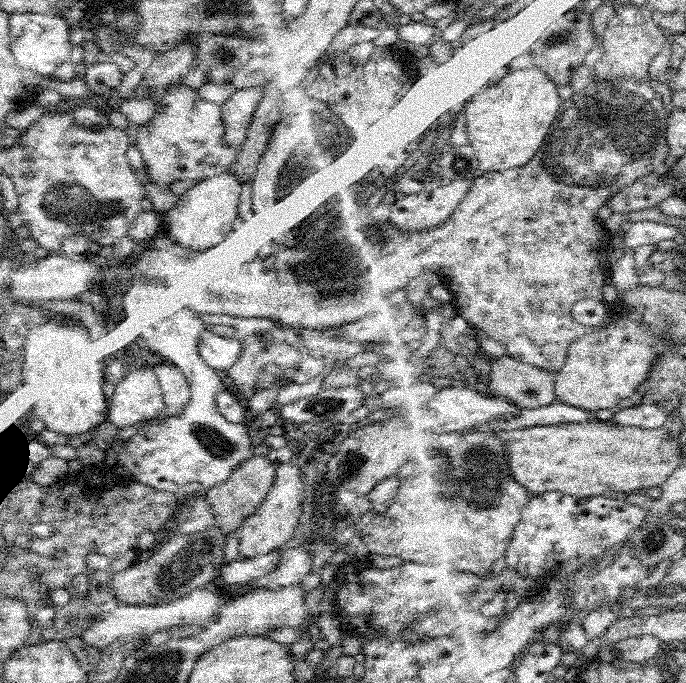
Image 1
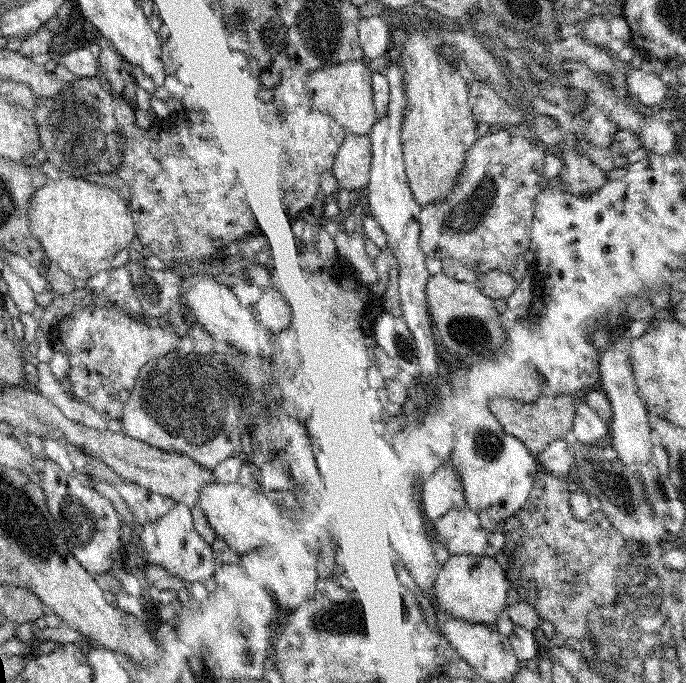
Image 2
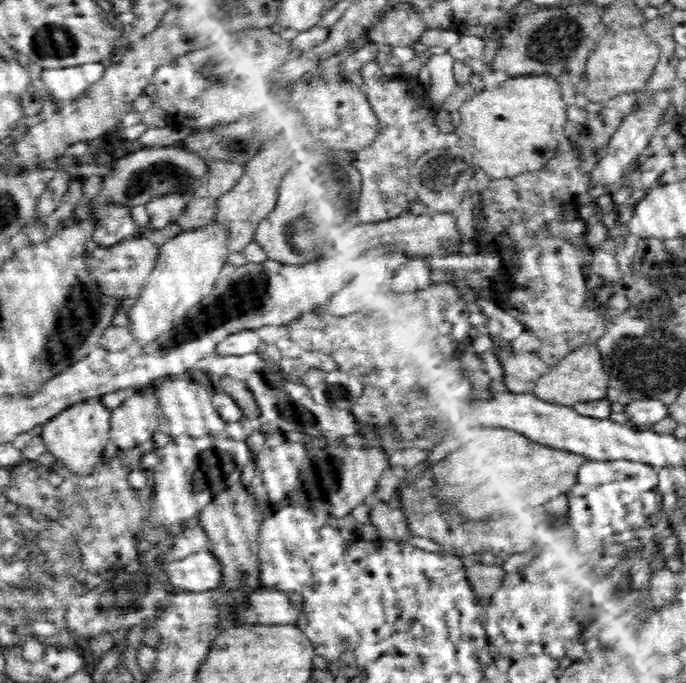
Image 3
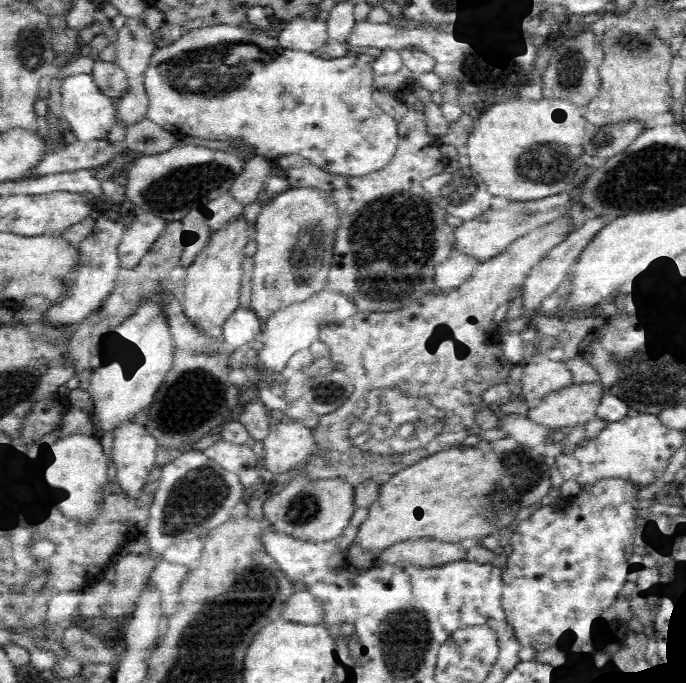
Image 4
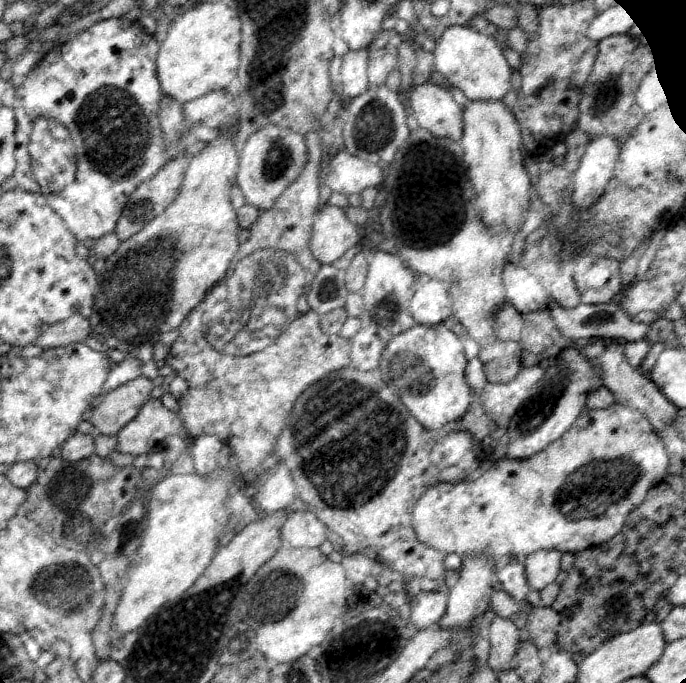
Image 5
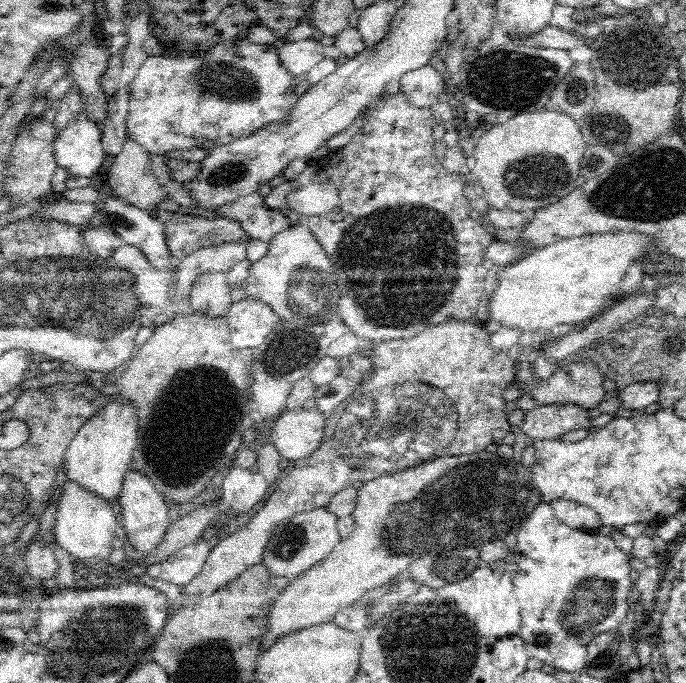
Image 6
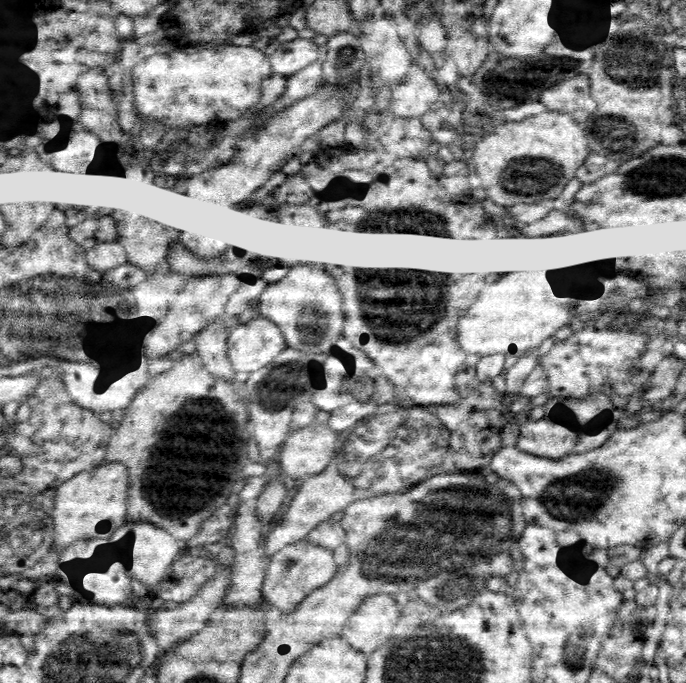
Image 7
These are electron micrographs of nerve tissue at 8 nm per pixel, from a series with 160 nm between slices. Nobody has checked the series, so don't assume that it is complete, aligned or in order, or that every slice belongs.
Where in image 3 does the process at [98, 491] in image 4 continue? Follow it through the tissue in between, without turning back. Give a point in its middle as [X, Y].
[79, 435]

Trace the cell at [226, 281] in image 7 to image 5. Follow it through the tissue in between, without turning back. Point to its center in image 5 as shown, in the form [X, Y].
[500, 360]

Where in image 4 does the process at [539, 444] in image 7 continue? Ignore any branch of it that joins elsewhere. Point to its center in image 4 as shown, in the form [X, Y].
[577, 403]

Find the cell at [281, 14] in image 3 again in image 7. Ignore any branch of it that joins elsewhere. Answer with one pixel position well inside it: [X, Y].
[289, 57]

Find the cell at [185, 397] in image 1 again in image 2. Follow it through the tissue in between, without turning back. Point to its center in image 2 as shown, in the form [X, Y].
[444, 491]

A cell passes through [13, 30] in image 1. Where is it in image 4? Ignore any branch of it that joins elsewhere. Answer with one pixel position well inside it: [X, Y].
[91, 114]

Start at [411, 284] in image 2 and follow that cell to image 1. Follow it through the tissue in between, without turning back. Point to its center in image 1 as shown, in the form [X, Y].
[455, 408]

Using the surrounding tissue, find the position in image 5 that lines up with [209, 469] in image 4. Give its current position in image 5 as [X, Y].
[383, 161]

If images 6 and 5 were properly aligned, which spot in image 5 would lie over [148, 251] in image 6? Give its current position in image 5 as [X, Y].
[555, 307]

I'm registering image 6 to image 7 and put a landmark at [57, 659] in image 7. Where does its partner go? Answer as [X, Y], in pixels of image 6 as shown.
[58, 649]

